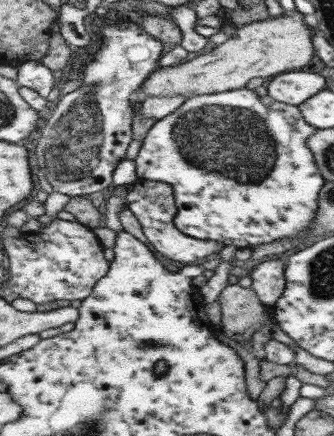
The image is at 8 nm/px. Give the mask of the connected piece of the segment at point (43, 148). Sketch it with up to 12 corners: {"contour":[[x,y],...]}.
{"contour":[[95,21],[103,43],[56,102],[38,166],[69,197],[105,190],[163,42]]}

